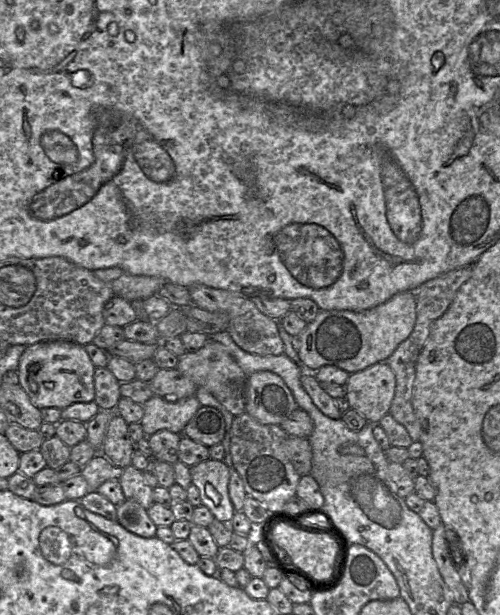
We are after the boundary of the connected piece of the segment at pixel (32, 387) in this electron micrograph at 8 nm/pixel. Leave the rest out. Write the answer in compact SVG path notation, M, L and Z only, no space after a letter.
M42 341L26 346L19 359L19 384L39 409L64 408L95 398L95 365L82 345L69 341Z

